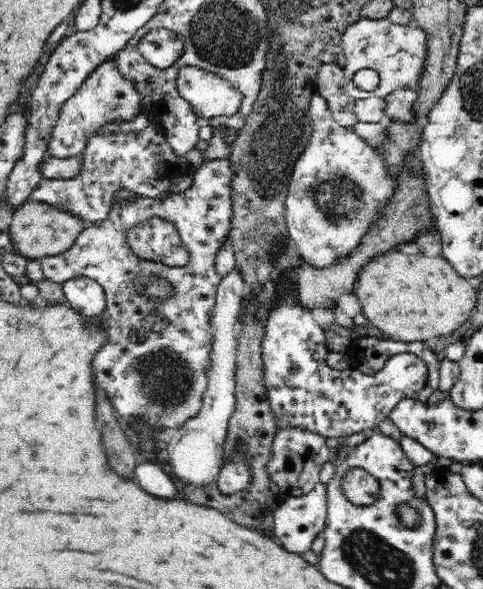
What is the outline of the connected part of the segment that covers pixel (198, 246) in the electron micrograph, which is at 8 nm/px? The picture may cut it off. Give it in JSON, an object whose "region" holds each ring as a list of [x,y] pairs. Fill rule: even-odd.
{"region":[[[229,159],[205,160],[197,170],[193,171],[193,183],[183,192],[175,192],[163,197],[139,196],[131,189],[117,189],[112,198],[111,212],[108,218],[99,223],[87,225],[76,236],[71,248],[57,253],[55,256],[44,256],[38,259],[44,277],[63,284],[71,277],[87,276],[97,281],[106,294],[107,331],[109,340],[103,344],[102,350],[95,356],[95,372],[99,386],[106,392],[117,416],[131,421],[131,412],[151,412],[151,416],[163,416],[163,427],[181,428],[187,418],[197,416],[202,402],[201,396],[207,388],[207,380],[203,374],[203,364],[207,364],[207,356],[211,354],[213,342],[212,324],[208,316],[212,314],[216,302],[216,288],[219,277],[216,271],[215,253],[229,235],[232,223],[232,170]],[[151,217],[161,217],[175,224],[183,243],[189,251],[189,264],[181,267],[143,260],[130,250],[125,242],[128,229]],[[139,276],[143,279],[158,276],[171,286],[171,296],[163,300],[147,299],[142,294]]]}

